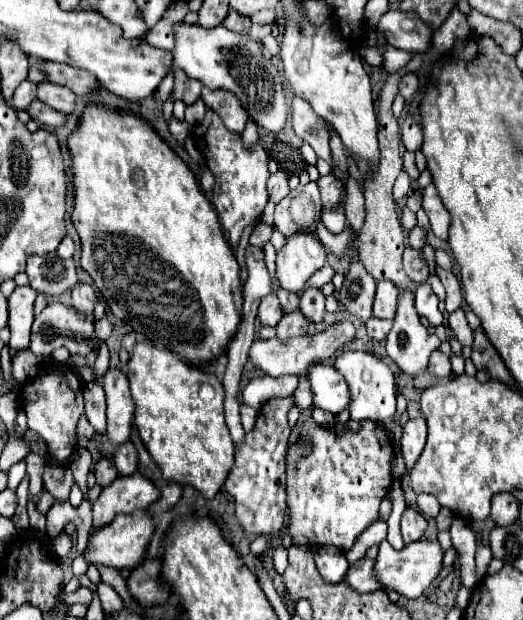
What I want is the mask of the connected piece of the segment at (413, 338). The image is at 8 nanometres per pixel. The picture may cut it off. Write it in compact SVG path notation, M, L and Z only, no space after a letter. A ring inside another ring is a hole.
M400 295L394 327L386 337L386 353L402 373L418 377L428 369L432 351L440 347L440 339L418 321L412 295Z

